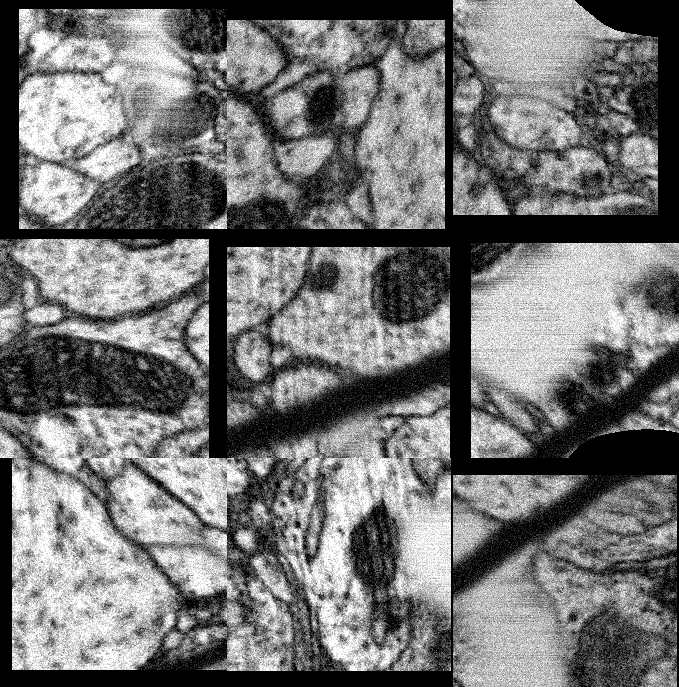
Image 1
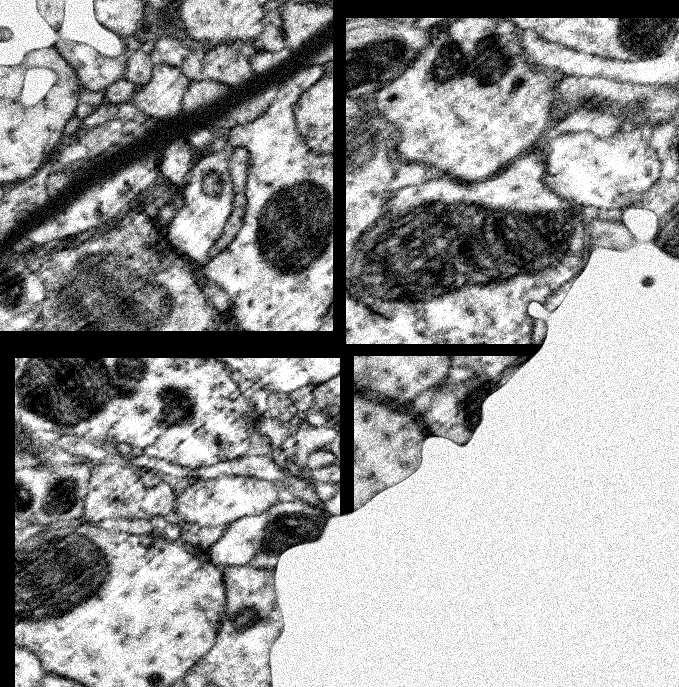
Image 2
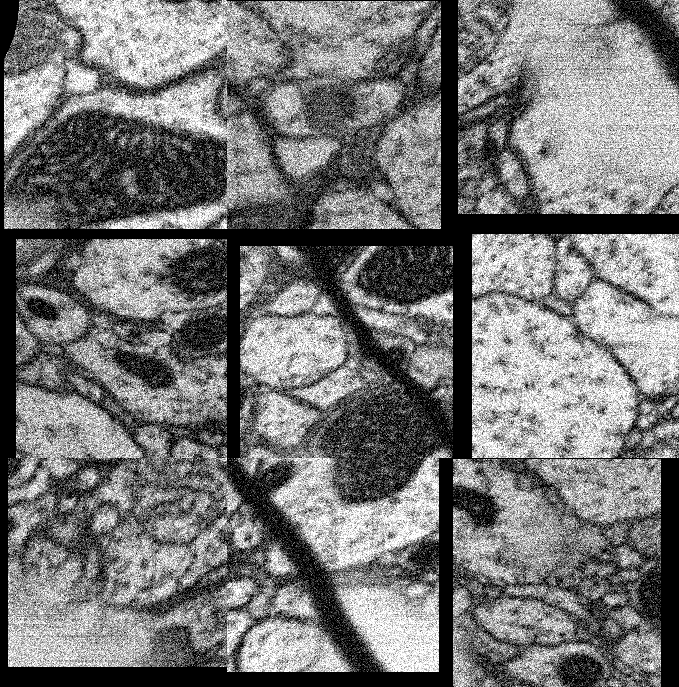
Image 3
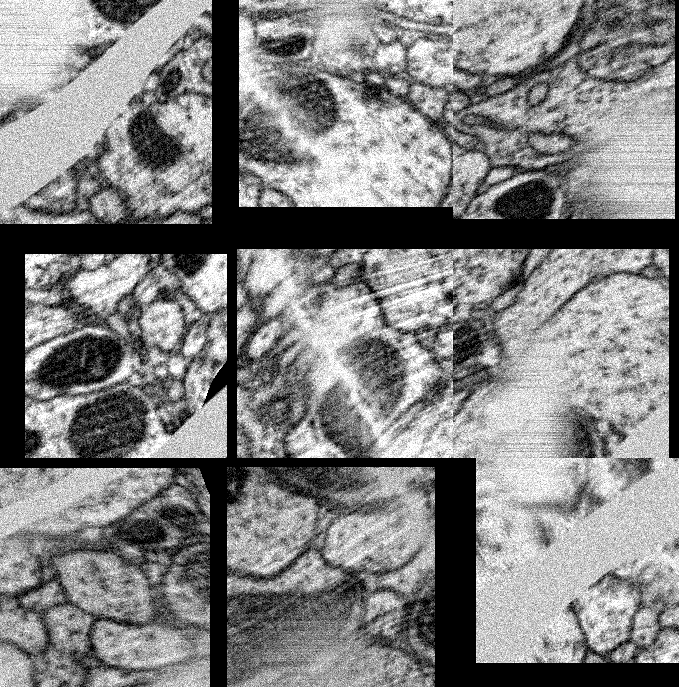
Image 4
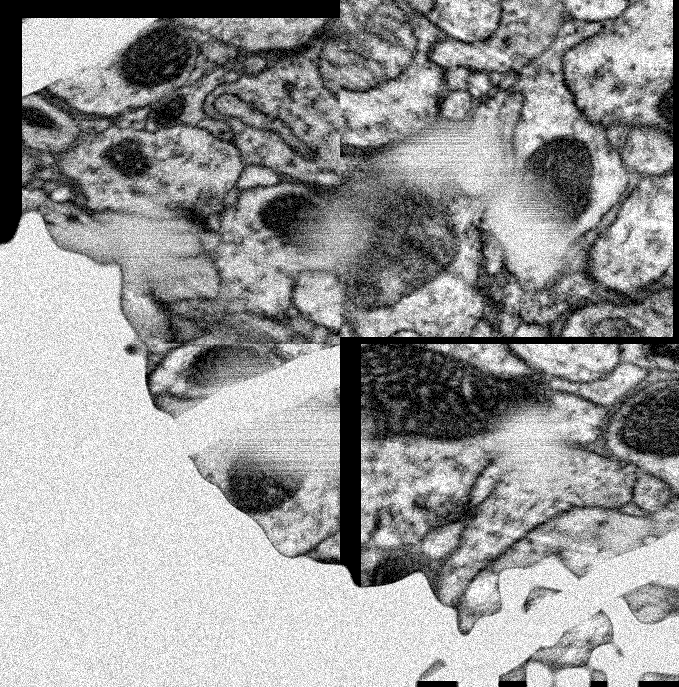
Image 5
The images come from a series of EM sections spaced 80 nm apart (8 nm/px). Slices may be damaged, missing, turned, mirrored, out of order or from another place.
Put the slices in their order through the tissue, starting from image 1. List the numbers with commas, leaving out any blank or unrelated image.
1, 3, 2, 5, 4

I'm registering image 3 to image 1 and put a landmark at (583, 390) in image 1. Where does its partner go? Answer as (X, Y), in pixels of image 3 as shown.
(119, 349)

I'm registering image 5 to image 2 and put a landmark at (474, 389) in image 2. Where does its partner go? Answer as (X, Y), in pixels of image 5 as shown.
(391, 554)

